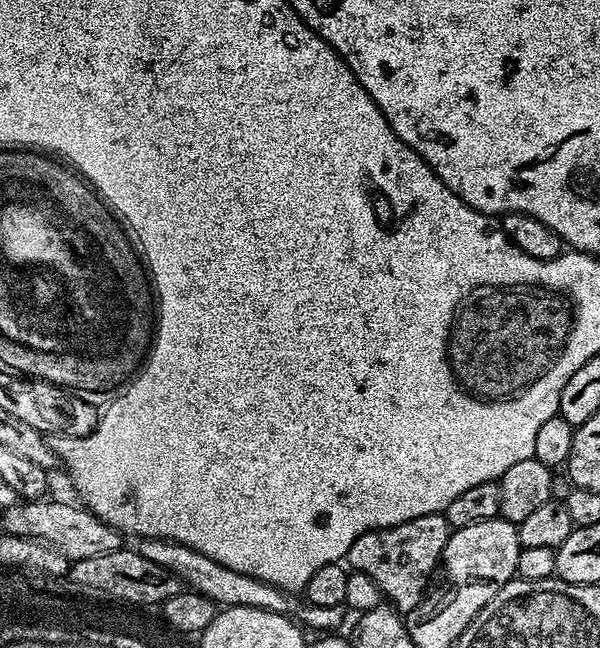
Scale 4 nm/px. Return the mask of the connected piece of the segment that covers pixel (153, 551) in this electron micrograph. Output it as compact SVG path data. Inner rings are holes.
M141 537L136 544L136 551L144 558L158 563L163 569L170 570L178 577L181 583L191 591L198 592L204 597L210 598L221 607L250 606L254 609L266 609L268 612L282 613L287 616L295 616L299 623L306 628L314 628L317 632L338 632L350 610L346 604L338 606L314 606L313 604L300 605L300 599L295 593L282 591L270 583L264 583L260 579L250 578L249 575L238 574L237 571L230 570L229 567L222 566L221 563L214 562L213 559L206 558L205 555L198 554L197 551L190 550L181 544L170 540L146 539Z

